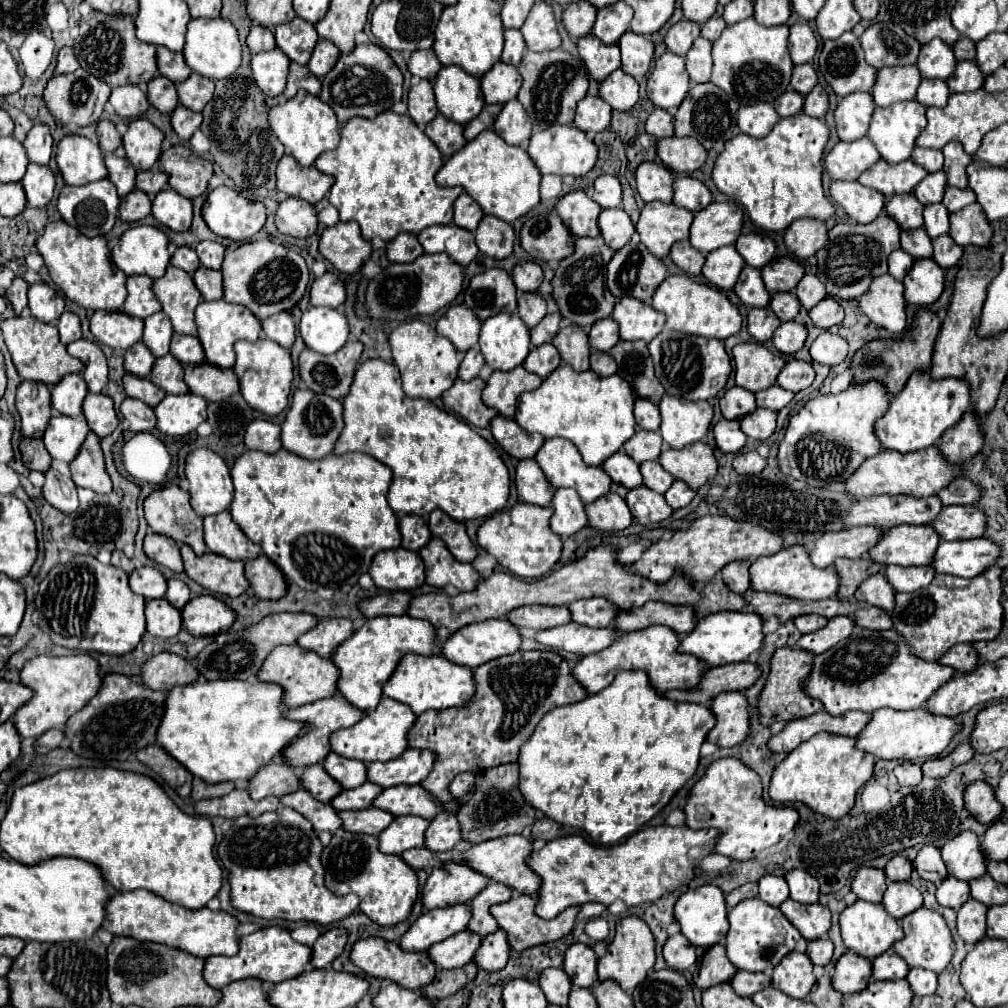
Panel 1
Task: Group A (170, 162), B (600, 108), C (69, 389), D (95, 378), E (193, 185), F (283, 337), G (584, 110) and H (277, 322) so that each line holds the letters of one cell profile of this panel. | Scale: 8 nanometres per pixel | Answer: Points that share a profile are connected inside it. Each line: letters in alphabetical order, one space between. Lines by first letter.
A E
B G
C
D
F H

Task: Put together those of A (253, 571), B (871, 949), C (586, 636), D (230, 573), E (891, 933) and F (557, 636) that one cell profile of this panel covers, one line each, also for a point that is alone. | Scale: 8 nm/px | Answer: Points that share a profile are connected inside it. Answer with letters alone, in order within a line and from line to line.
A
B E
C F
D

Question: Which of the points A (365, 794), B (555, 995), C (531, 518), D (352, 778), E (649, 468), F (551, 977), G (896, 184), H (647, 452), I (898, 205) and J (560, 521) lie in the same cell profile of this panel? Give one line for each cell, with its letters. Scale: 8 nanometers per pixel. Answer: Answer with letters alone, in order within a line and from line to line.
A
B F
C
D
E
G
H
I
J

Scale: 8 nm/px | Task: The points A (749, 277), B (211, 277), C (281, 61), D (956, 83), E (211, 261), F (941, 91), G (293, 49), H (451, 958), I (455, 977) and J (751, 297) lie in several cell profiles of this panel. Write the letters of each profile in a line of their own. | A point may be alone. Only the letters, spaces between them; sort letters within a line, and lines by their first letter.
A J
B
C
D
E
F
G
H
I

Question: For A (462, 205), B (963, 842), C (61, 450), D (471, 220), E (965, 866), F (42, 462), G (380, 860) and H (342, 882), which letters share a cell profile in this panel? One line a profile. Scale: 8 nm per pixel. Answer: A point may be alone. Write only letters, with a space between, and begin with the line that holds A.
A D
B E
C
F
G H

